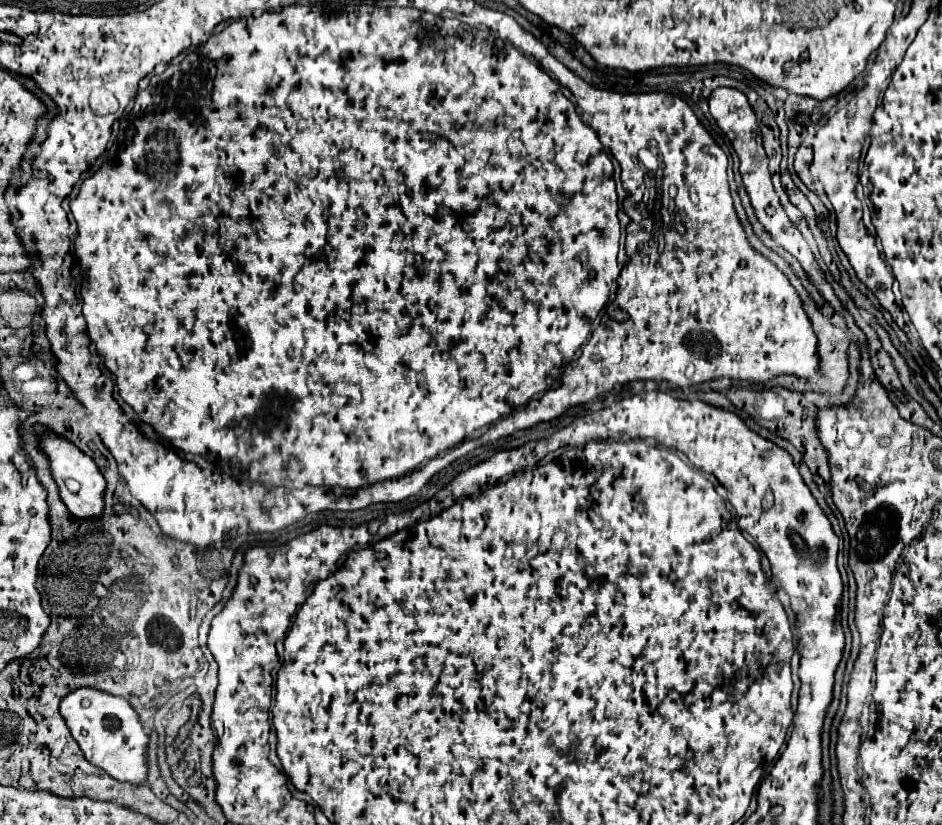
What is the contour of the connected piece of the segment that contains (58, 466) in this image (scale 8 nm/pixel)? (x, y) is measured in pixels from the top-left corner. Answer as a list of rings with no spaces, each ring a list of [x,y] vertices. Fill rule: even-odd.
[[[52,432],[42,434],[40,446],[44,448],[44,454],[50,458],[52,476],[54,476],[58,488],[60,488],[60,498],[68,506],[70,514],[78,520],[100,520],[100,516],[104,512],[106,480],[104,480],[100,468],[96,466],[96,462],[90,456],[86,456],[84,452],[80,452],[72,442],[64,440],[62,436],[56,436]],[[66,480],[76,480],[80,484],[80,492],[70,492],[68,486],[66,486]]]

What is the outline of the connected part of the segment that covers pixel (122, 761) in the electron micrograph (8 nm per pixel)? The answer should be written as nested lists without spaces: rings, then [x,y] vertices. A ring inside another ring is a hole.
[[[80,688],[62,700],[60,714],[64,716],[88,762],[102,768],[120,782],[140,786],[148,780],[148,734],[144,732],[140,718],[128,700],[92,688]]]

